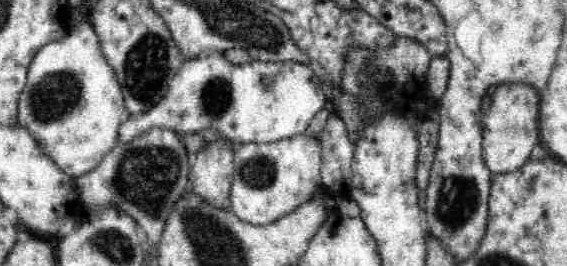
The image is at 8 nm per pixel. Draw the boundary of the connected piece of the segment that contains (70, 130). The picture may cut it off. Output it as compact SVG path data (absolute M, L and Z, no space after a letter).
M80 22L77 26L69 27L67 29L67 34L64 35L63 38L43 45L36 52L35 56L36 57L32 59L27 73L25 88L20 95L18 103L18 124L20 127L25 127L30 132L30 135L37 141L43 152L50 156L65 174L75 179L92 171L102 161L102 158L117 145L118 128L128 115L125 108L122 88L120 88L120 82L118 82L118 78L116 78L112 71L112 66L108 64L108 61L104 58L104 54L102 54L98 34L96 34L94 26L90 25L90 23Z

